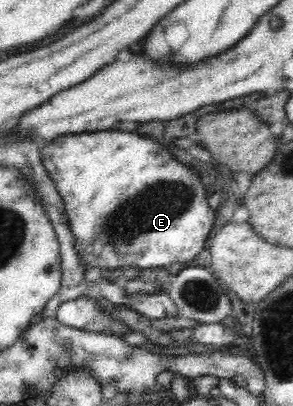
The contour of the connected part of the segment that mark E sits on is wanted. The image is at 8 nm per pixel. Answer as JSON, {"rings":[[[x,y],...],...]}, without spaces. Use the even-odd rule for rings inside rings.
{"rings":[[[110,129],[104,131],[66,134],[41,147],[41,160],[47,174],[54,181],[62,202],[71,235],[85,269],[120,269],[120,267],[166,267],[172,263],[185,266],[204,249],[215,224],[216,209],[209,202],[208,187],[188,165],[178,161],[172,152],[149,138],[134,131]]]}

